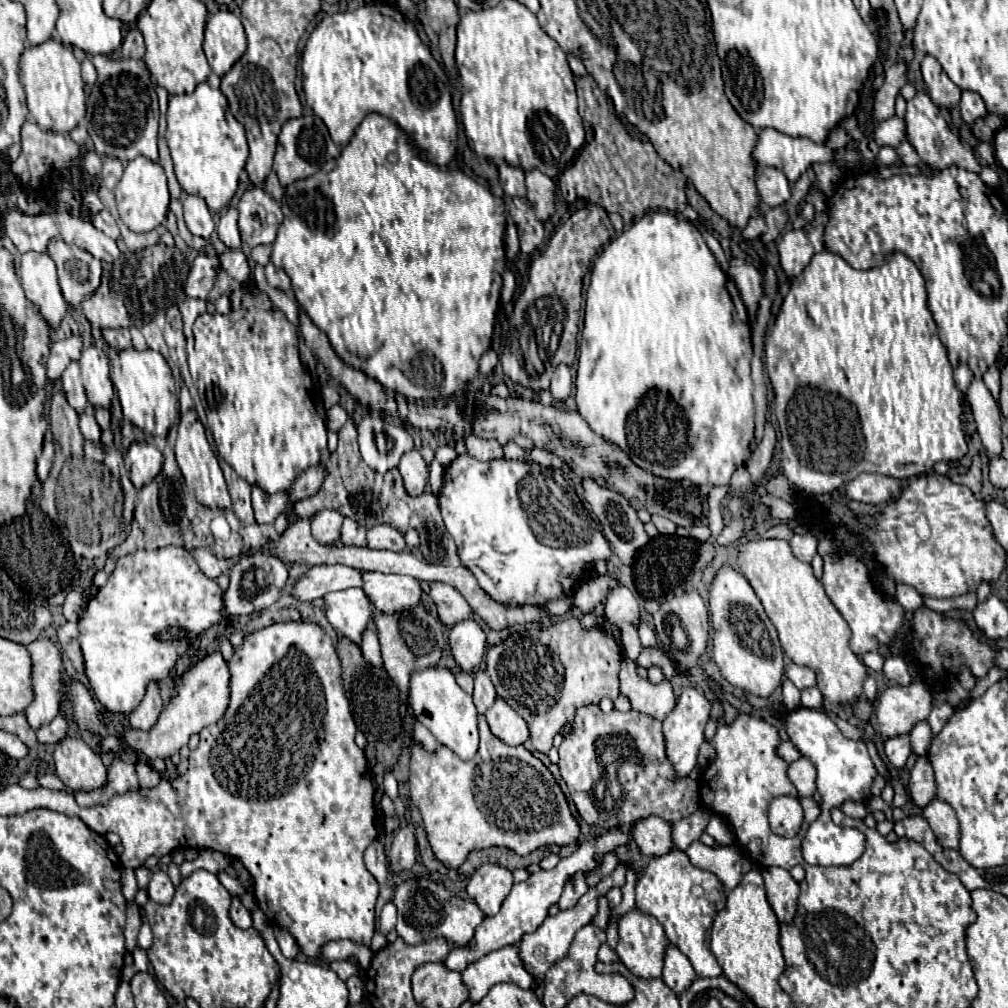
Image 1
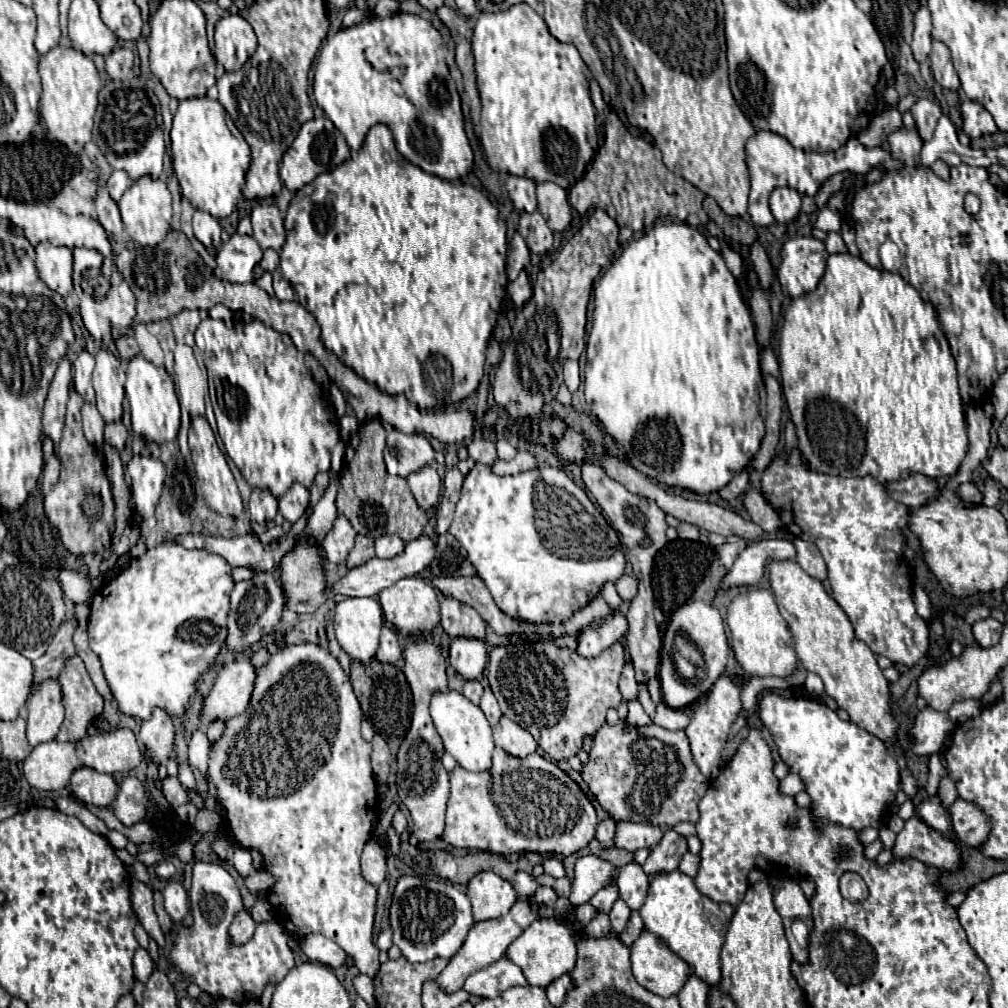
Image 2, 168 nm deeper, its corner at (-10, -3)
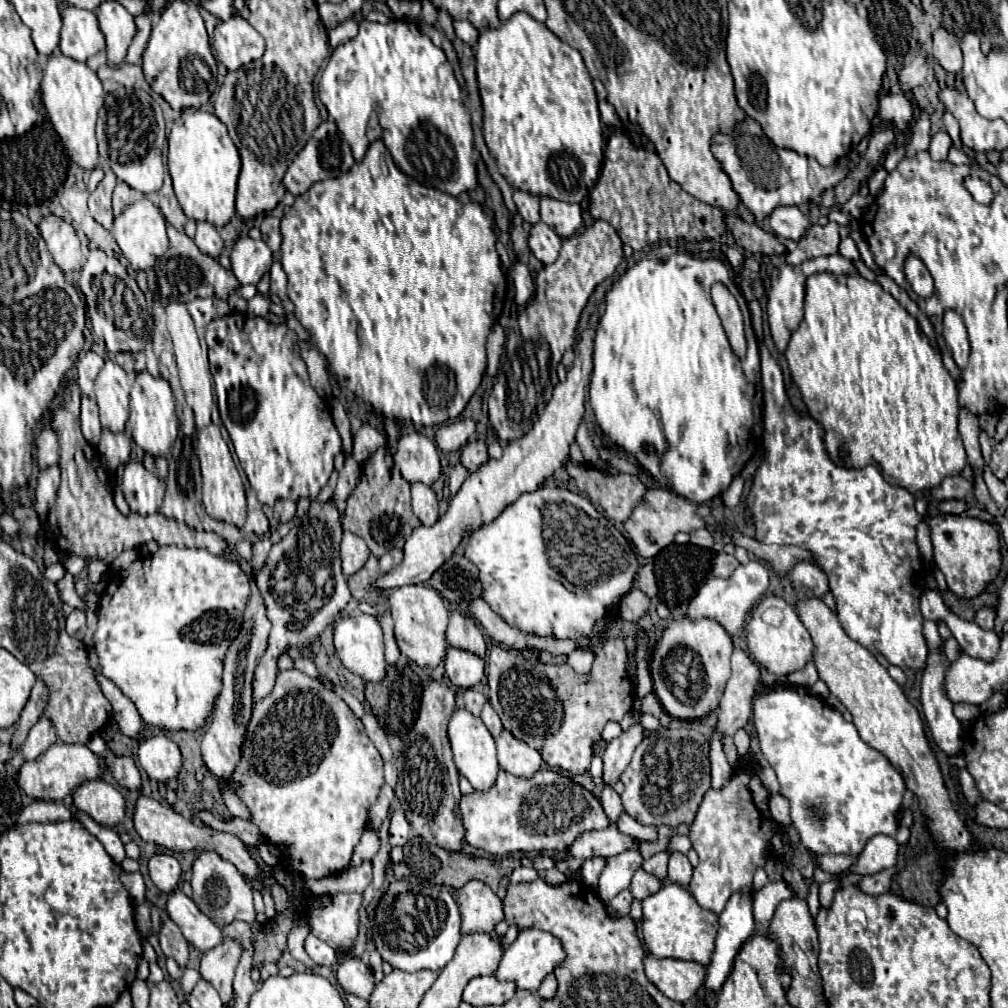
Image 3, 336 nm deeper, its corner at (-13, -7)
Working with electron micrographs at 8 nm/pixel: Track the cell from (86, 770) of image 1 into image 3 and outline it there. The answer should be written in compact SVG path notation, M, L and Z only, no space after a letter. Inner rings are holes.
M93 779L79 785L73 791L73 805L105 827L115 827L125 819L123 795L103 779Z

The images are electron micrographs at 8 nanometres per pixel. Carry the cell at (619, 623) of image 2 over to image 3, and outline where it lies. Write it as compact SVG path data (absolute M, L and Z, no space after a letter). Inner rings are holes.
M575 649L567 655L567 665L575 671L575 673L587 673L593 665L593 653L587 653L587 651L581 651L581 649Z

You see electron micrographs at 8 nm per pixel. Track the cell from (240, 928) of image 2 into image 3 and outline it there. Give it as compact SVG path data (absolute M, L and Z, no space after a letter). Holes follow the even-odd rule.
M225 939L221 945L213 947L201 957L199 973L207 983L211 983L219 991L223 1005L227 1005L233 999L231 983L235 977L235 967L239 963L239 957L241 957L241 947L231 939Z

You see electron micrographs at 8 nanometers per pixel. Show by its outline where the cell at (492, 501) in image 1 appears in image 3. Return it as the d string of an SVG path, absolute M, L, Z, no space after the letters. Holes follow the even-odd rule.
M539 487L537 491L531 491L531 493L523 493L515 503L507 505L505 511L489 525L481 527L481 529L475 529L471 535L469 535L469 541L467 541L467 547L465 547L465 557L471 559L471 563L479 569L479 579L483 583L483 599L487 601L487 605L503 619L507 621L511 627L517 627L521 629L523 633L531 633L531 635L551 635L555 639L575 639L579 641L581 637L587 637L589 639L589 645L587 645L587 651L593 651L595 645L601 641L603 633L593 633L593 627L599 619L607 619L607 617L615 617L617 613L617 607L621 603L621 599L631 591L633 587L633 579L635 579L635 573L637 573L637 567L639 567L639 561L637 561L637 555L631 547L631 543L615 529L615 525L611 521L607 521L593 505L591 501L585 497L585 495L579 495L579 493L571 493L567 489L561 489L561 487Z

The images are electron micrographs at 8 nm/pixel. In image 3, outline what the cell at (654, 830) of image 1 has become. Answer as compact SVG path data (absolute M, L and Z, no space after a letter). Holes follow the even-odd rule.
M611 825L611 827L603 829L603 831L585 831L567 849L567 859L557 859L555 867L565 877L571 877L573 873L579 871L579 867L587 859L591 859L595 855L601 855L601 857L609 859L609 857L619 855L621 851L625 851L629 847L637 847L637 845L633 843L633 839L629 835L619 833L615 829L615 825Z

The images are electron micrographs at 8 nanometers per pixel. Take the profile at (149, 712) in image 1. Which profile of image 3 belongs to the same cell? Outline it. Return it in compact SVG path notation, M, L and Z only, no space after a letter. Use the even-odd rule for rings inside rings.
M153 735L139 741L139 765L151 779L167 783L181 769L181 751L165 735Z

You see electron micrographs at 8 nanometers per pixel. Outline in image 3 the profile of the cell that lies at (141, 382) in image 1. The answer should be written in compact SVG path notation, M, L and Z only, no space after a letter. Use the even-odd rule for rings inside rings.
M147 371L139 373L135 377L133 389L131 389L131 417L129 423L133 427L133 441L139 449L153 457L165 457L175 439L177 439L177 415L175 415L175 403L171 395L171 387L165 379L155 379Z

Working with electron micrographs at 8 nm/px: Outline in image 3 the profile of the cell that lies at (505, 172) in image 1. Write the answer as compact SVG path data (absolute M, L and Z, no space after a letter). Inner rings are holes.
M515 191L513 201L525 223L535 225L539 221L539 197L537 195L531 195L525 191Z

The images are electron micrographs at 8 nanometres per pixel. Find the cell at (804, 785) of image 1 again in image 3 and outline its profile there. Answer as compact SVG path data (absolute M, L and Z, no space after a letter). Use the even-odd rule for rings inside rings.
M775 795L771 801L769 801L769 811L771 811L771 817L779 823L779 825L789 825L791 823L791 817L789 817L789 801L781 795Z

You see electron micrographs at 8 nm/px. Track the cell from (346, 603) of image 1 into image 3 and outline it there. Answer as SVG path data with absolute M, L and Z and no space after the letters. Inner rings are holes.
M357 615L357 617L347 617L347 619L339 619L335 625L335 649L337 655L341 659L341 663L345 665L345 669L349 669L351 673L363 677L365 681L373 681L379 683L385 675L385 647L383 647L383 631L379 621L373 615Z

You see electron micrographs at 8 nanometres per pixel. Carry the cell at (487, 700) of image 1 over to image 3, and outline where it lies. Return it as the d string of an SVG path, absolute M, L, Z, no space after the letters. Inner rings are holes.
M489 701L485 703L485 707L483 707L483 711L481 711L481 721L483 721L483 725L487 727L487 731L497 739L499 733L501 733L501 729L503 729L503 725L501 725L499 715L493 711L493 707L491 707Z

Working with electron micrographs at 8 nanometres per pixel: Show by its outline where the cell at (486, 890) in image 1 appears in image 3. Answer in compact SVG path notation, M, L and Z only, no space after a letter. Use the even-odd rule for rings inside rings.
M469 881L459 891L459 911L461 911L461 933L489 933L503 921L501 899L481 881Z

